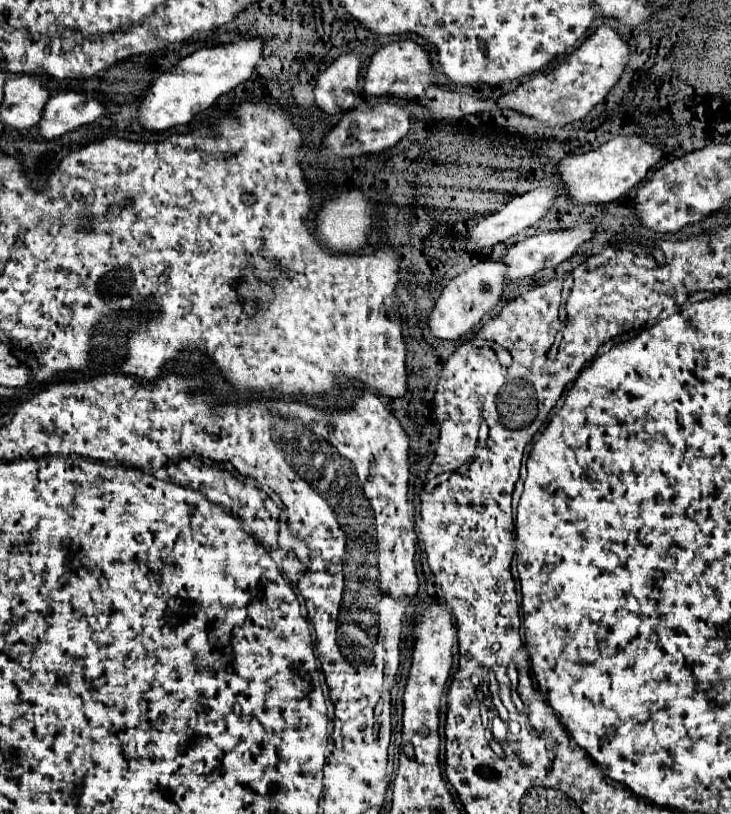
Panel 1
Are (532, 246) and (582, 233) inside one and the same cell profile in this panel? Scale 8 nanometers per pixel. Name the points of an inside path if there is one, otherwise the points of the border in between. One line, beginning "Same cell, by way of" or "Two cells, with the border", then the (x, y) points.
Same cell, by way of (557, 244)

